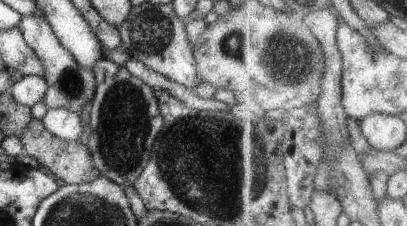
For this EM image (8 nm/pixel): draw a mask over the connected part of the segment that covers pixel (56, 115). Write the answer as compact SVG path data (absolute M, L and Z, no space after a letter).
M50 109L41 120L54 136L67 141L78 141L82 134L82 119L78 113L68 109Z

